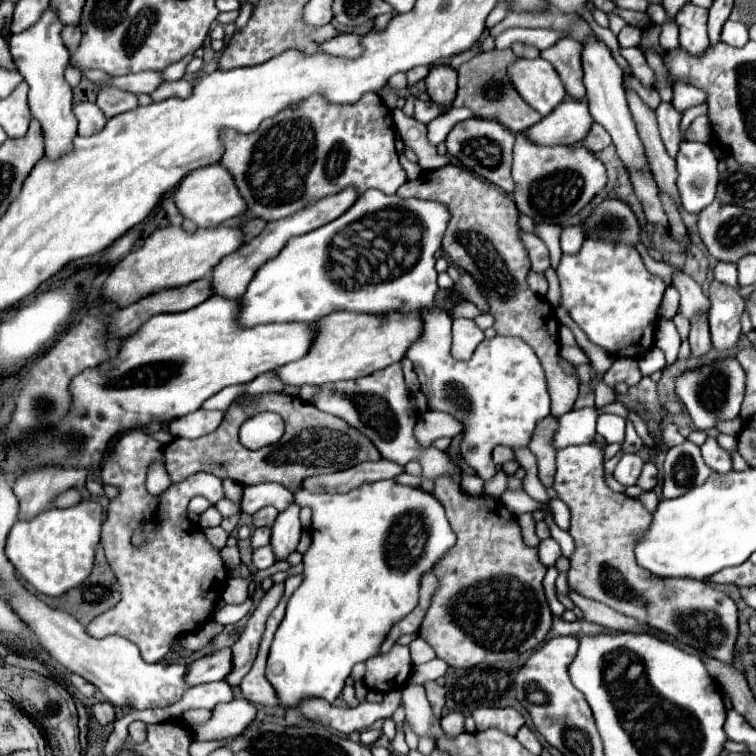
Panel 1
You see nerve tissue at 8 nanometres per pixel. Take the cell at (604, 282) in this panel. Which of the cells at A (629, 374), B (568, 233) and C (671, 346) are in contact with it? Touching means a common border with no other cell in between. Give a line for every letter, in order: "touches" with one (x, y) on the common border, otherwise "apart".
A: touches (627, 356)
B: touches (575, 252)
C: touches (654, 332)

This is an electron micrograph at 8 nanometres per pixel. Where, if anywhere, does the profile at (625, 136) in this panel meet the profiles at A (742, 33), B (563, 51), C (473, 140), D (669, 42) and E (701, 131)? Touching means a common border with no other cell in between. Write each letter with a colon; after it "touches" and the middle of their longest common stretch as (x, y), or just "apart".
A: apart
B: touches (583, 72)
C: apart
D: apart
E: apart

